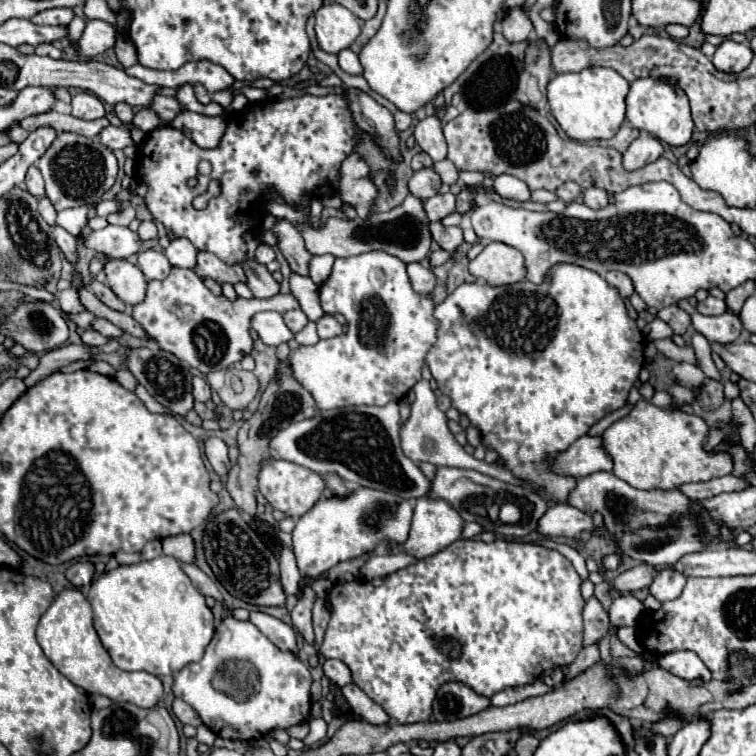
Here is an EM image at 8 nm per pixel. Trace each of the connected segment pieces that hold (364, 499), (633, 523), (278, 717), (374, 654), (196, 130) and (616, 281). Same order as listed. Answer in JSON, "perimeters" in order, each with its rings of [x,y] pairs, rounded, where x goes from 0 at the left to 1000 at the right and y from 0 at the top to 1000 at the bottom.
{"perimeters":[[[[471,646],[471,648],[466,648],[466,656],[460,656],[460,661],[423,659],[413,675],[407,675],[402,683],[394,685],[392,698],[386,701],[386,728],[389,728],[392,743],[394,743],[394,754],[407,765],[421,765],[423,759],[429,759],[447,743],[471,738],[481,730],[492,730],[497,725],[497,720],[503,720],[503,717],[508,717],[511,722],[519,714],[526,720],[534,720],[540,714],[542,693],[545,693],[542,664],[524,653],[516,653],[516,651],[503,651],[503,648],[492,648],[492,646]]],[[[786,624],[762,635],[762,646],[751,653],[749,667],[767,672],[770,677],[778,680],[794,675],[794,680],[802,688],[804,704],[823,704],[823,701],[841,701],[849,696],[865,696],[865,698],[878,696],[889,680],[902,680],[913,672],[913,659],[907,659],[899,648],[844,648],[836,646],[831,638],[815,632],[810,624]]],[[[302,812],[283,836],[267,873],[246,878],[230,892],[230,921],[251,931],[267,955],[291,976],[304,979],[344,979],[362,963],[384,963],[399,958],[410,947],[410,905],[407,884],[386,865],[368,860],[331,820],[320,823]]],[[[664,712],[651,720],[627,717],[627,714],[603,714],[601,720],[582,728],[579,733],[566,735],[566,738],[556,741],[553,746],[545,746],[540,751],[532,751],[532,754],[511,762],[503,775],[492,775],[492,770],[487,770],[487,767],[466,767],[466,770],[455,770],[455,772],[442,772],[434,786],[434,799],[437,799],[439,815],[437,815],[434,831],[429,836],[429,849],[423,854],[423,865],[429,870],[452,873],[466,889],[468,905],[476,913],[481,913],[495,929],[500,929],[519,952],[524,952],[529,958],[563,955],[569,950],[577,915],[590,902],[611,902],[611,905],[622,907],[630,918],[648,923],[651,918],[664,915],[669,910],[704,905],[717,894],[717,889],[722,889],[728,884],[751,884],[762,873],[762,868],[770,857],[770,839],[772,839],[770,807],[772,807],[775,796],[767,786],[767,772],[770,772],[770,767],[767,767],[765,757],[759,754],[757,743],[735,728],[709,722],[709,720],[669,717]]],[[[246,146],[238,153],[233,153],[233,159],[228,159],[228,167],[233,172],[243,175],[265,196],[278,198],[278,196],[288,196],[294,180],[299,175],[299,151],[278,156],[278,153]]],[[[804,360],[802,362],[802,370],[812,378],[812,381],[817,381],[817,386],[820,386],[820,392],[823,394],[831,394],[831,392],[836,392],[836,386],[839,386],[839,378],[836,378],[836,370],[825,362],[825,360]]]]}

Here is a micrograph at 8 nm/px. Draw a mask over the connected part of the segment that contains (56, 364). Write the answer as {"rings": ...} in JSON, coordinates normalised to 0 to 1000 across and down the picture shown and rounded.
{"rings":[[[90,455],[90,458],[82,458],[82,460],[74,460],[74,463],[66,463],[61,466],[56,474],[53,474],[53,481],[48,489],[40,492],[40,497],[32,503],[34,511],[45,511],[50,508],[53,503],[58,503],[61,497],[66,497],[69,492],[74,492],[77,487],[82,484],[90,484],[101,476],[119,476],[122,474],[122,460],[119,458],[111,458],[111,455]]]}

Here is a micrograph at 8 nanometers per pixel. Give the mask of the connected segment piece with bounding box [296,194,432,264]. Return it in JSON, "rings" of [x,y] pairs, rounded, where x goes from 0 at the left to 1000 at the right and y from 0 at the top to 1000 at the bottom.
{"rings":[[[545,257],[537,259],[537,265],[503,283],[492,283],[487,288],[468,288],[468,291],[450,291],[450,288],[434,288],[421,302],[413,299],[410,283],[405,286],[407,296],[392,296],[394,307],[399,310],[405,320],[405,331],[410,336],[439,336],[439,339],[474,339],[481,333],[511,333],[516,339],[524,339],[534,349],[542,347],[558,347],[569,336],[571,325],[571,310],[569,310],[569,291],[561,278],[561,267]]]}

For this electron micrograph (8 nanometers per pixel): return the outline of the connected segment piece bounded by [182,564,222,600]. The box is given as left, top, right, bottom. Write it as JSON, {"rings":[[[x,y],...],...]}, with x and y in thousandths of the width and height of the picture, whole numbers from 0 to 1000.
{"rings":[[[243,746],[241,754],[249,759],[249,765],[254,767],[254,772],[257,772],[270,788],[280,788],[280,791],[286,791],[286,794],[294,794],[294,786],[291,786],[291,780],[286,778],[286,772],[283,772],[262,749],[257,749],[257,746]]]}

